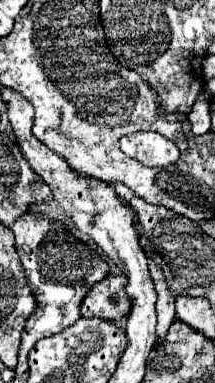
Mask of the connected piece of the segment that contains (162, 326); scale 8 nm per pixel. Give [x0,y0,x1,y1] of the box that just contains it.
[150,262,176,344]

